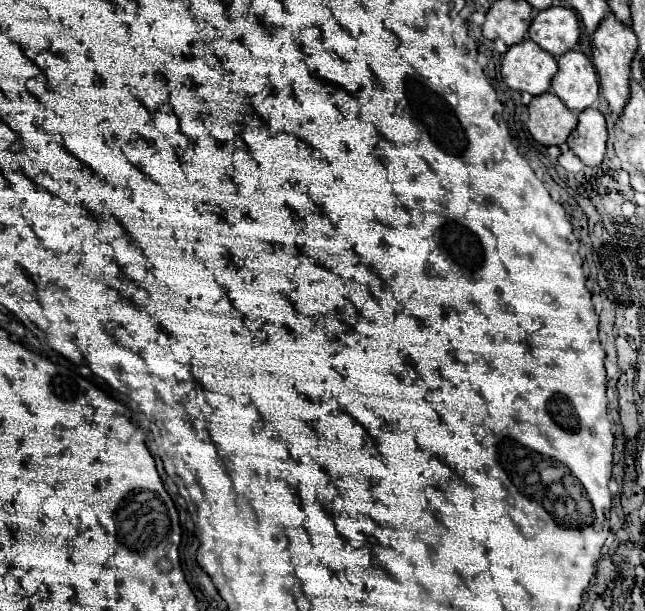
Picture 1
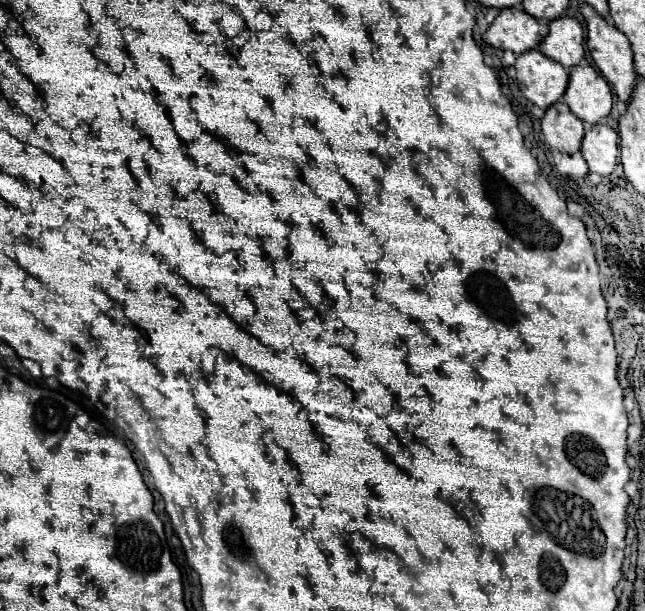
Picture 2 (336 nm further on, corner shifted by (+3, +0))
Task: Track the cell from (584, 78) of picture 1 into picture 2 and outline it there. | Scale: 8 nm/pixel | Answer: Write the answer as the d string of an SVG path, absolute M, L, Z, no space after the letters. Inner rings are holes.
M577 66L569 70L569 86L563 100L571 112L589 126L603 122L613 106L611 88L593 66Z

